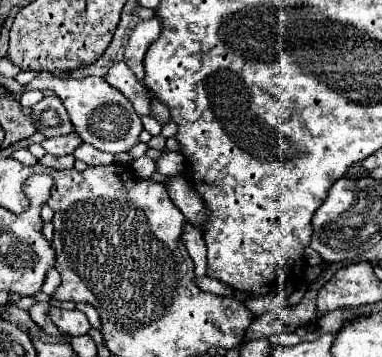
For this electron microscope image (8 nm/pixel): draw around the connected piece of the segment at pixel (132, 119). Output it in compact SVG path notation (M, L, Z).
M41 73L37 79L33 79L27 89L47 89L53 91L65 105L71 123L75 131L81 135L81 139L89 145L93 145L99 151L117 155L123 151L129 151L133 145L139 143L139 133L143 131L143 123L139 115L135 113L131 101L119 93L119 89L111 87L101 77L85 77L85 79L61 79L53 73Z

